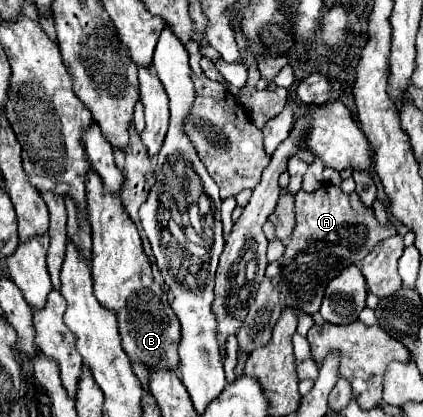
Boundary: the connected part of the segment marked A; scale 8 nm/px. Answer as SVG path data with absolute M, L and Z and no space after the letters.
M323 184L315 192L299 190L295 196L295 230L279 260L281 272L277 276L277 290L283 306L301 310L309 316L319 312L327 284L351 264L359 264L381 240L395 234L395 226L381 226L373 210L365 208L359 196L343 194L339 186Z

